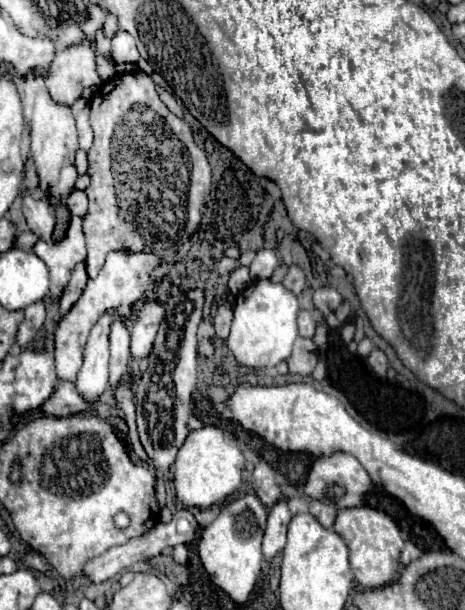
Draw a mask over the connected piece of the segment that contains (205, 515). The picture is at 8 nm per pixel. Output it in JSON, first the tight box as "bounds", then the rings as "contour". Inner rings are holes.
{"bounds":[190,508,220,528],"contour":[[[190,508],[190,512],[194,514],[194,518],[198,520],[198,524],[202,526],[202,528],[206,528],[216,516],[218,516],[218,512],[220,512],[220,508],[210,508],[210,510],[200,510],[200,508]]]}

